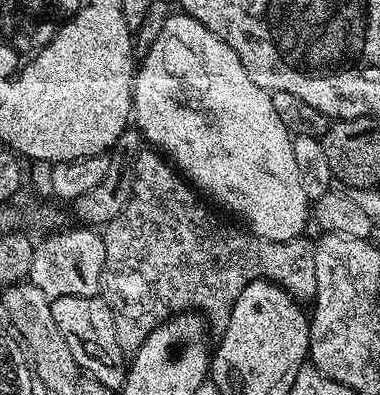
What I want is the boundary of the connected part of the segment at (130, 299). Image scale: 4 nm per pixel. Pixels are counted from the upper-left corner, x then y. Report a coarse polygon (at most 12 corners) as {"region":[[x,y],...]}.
{"region":[[161,153],[101,231],[122,353],[258,278],[317,292],[314,242],[221,222]]}

